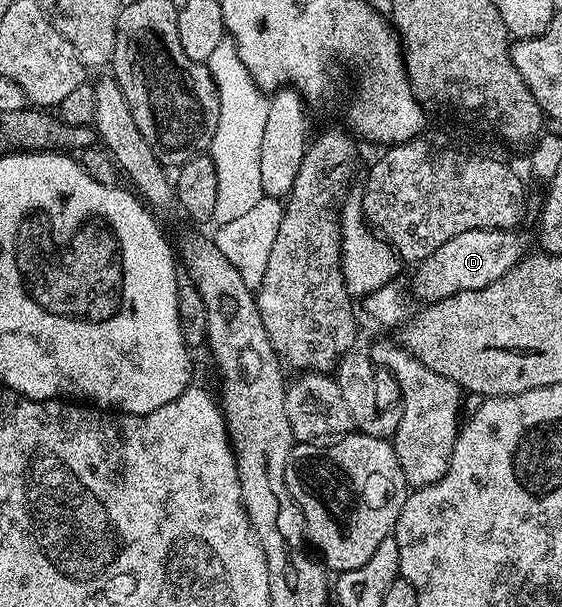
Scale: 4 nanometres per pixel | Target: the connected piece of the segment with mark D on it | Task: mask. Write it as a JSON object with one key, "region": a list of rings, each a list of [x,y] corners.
{"region":[[[490,227],[457,233],[453,241],[441,245],[437,253],[433,253],[414,268],[416,287],[427,301],[434,301],[493,285],[493,281],[505,277],[505,273],[514,269],[528,254],[527,239],[521,232],[519,229]]]}

